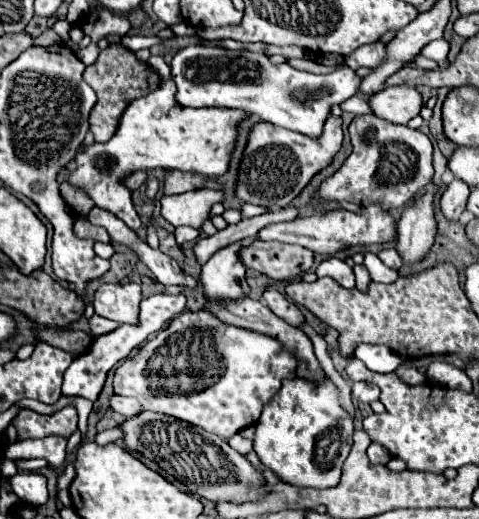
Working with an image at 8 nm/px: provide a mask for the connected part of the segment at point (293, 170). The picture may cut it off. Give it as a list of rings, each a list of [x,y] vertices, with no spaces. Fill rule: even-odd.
[[[334,115],[328,117],[320,141],[310,141],[310,137],[302,137],[282,127],[258,123],[250,133],[250,141],[244,151],[236,195],[244,203],[264,207],[286,207],[302,193],[302,189],[310,183],[310,179],[316,173],[320,173],[332,163],[340,147],[342,147],[342,119]]]

